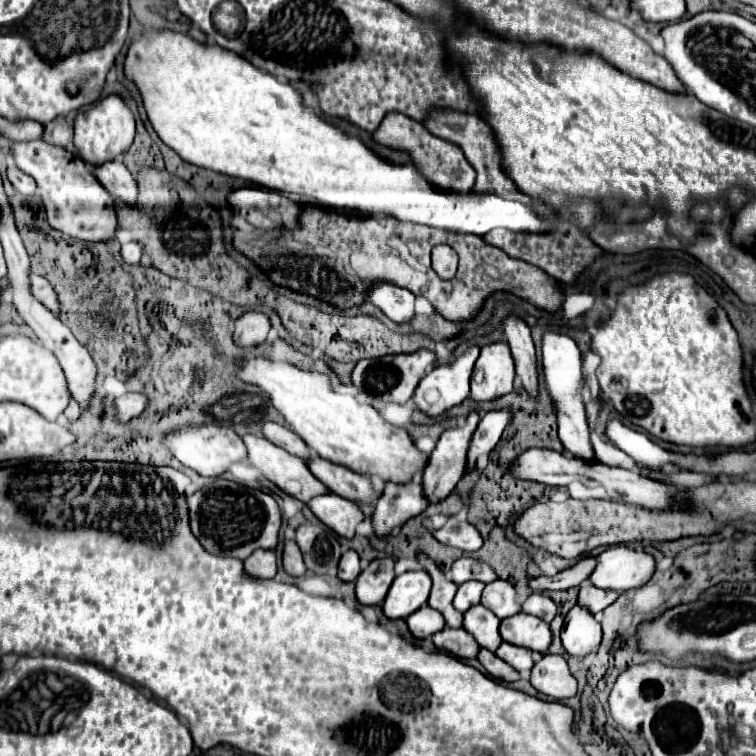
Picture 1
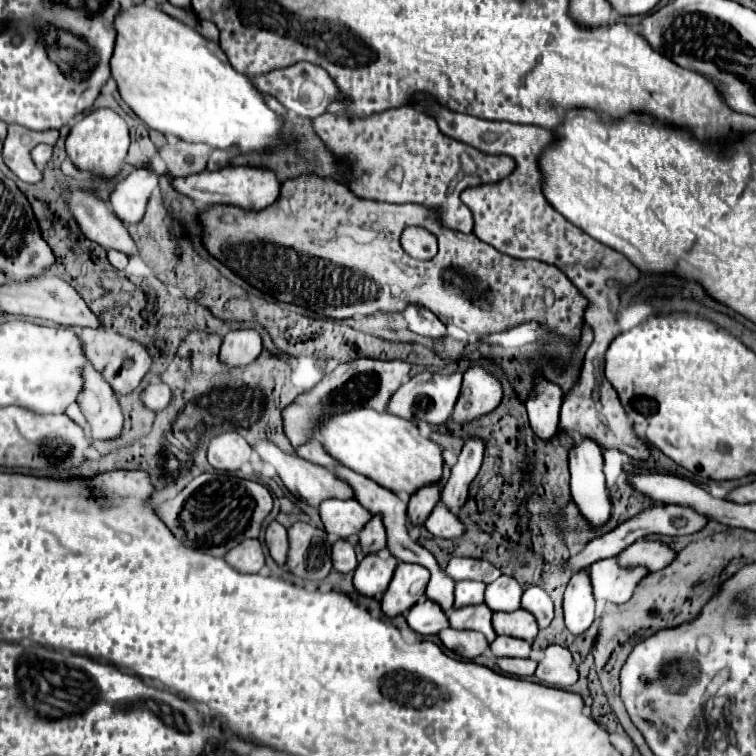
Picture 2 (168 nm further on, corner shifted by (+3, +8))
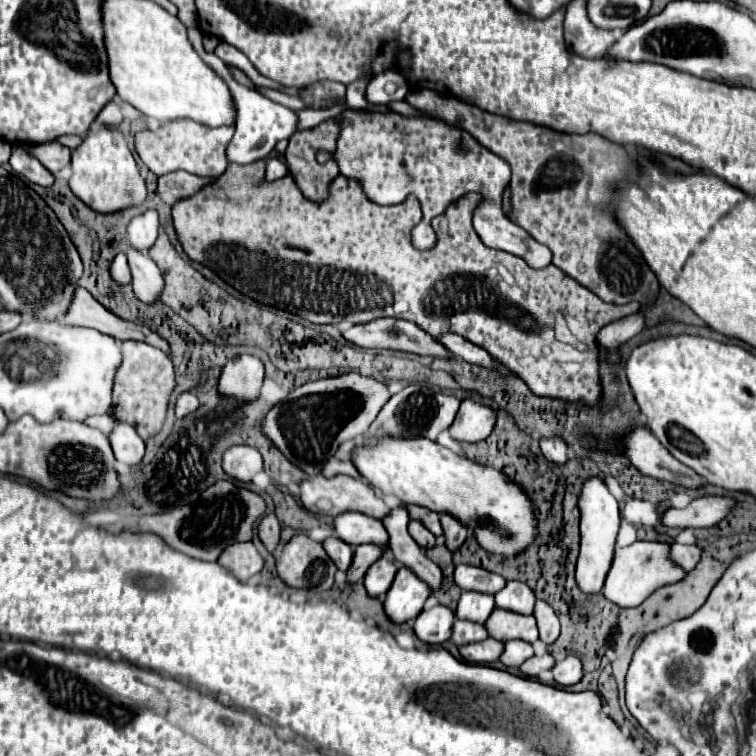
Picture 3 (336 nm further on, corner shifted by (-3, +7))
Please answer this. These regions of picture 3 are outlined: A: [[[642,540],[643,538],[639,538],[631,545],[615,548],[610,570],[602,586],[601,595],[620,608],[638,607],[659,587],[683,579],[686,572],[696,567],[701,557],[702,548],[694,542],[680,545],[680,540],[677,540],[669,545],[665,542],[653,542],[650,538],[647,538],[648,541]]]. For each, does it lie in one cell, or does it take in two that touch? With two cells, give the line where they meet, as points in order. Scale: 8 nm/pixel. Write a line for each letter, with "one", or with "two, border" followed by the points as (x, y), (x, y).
A: two, border (669, 545), (667, 556), (687, 571)

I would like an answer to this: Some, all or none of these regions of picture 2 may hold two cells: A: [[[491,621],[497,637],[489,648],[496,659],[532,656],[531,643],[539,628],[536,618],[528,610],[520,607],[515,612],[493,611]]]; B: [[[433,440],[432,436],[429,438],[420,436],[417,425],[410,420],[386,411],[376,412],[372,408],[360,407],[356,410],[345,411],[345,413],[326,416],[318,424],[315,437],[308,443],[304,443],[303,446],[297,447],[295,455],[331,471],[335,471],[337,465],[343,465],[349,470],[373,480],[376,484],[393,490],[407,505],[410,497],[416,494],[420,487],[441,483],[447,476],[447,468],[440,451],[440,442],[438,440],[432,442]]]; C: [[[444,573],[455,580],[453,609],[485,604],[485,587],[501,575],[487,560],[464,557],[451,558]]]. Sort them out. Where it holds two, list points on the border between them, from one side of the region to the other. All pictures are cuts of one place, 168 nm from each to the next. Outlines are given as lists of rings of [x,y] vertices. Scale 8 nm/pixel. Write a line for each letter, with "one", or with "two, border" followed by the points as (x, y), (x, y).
A: two, border (497, 636), (503, 634), (510, 635), (531, 642)
B: two, border (314, 438), (319, 441), (323, 448), (339, 464)
C: two, border (455, 582), (461, 579), (474, 579), (486, 585)

